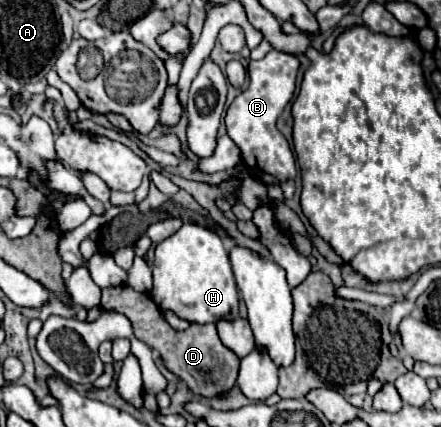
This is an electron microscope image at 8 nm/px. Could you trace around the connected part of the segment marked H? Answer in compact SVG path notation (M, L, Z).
M185 222L173 236L159 242L153 260L151 298L161 310L171 310L179 318L195 324L215 324L221 318L237 318L239 294L235 288L235 276L229 264L229 256L221 238L209 228Z

